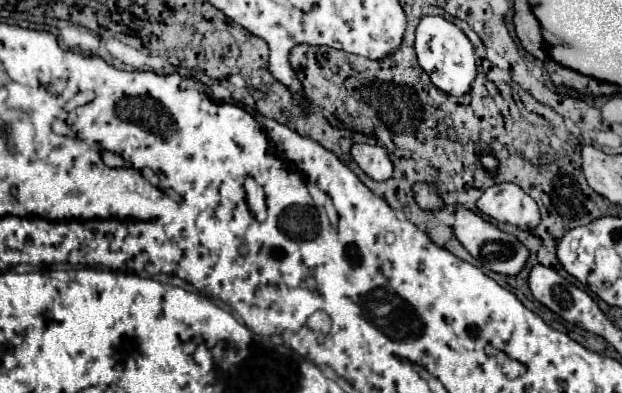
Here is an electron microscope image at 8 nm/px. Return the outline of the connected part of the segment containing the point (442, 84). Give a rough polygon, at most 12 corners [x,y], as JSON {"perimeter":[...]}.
{"perimeter":[[424,17],[416,55],[446,91],[446,59],[474,57],[468,37],[444,17]]}

